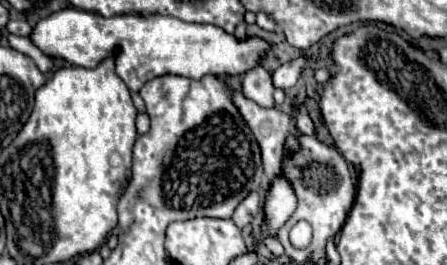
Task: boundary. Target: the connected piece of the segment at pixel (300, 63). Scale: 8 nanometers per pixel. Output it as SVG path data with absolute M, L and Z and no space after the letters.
M298 57L290 63L284 63L282 67L278 67L274 73L272 73L272 83L274 87L278 89L288 89L288 87L294 87L302 69L304 69L304 57Z

